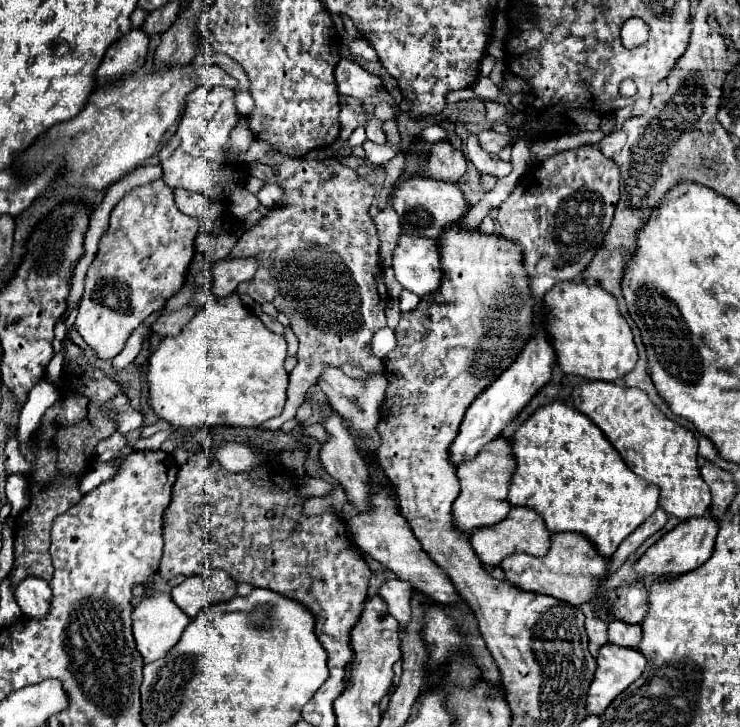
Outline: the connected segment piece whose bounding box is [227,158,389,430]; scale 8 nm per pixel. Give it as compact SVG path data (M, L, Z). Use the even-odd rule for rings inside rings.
M285 158L277 166L277 184L285 192L281 204L249 228L227 256L257 260L255 276L249 282L241 282L237 286L237 294L249 294L259 304L271 302L277 312L283 312L291 320L289 326L299 340L299 362L291 372L285 410L281 416L265 422L263 430L279 430L283 422L295 418L305 400L307 388L319 380L327 366L337 366L351 378L383 374L383 360L375 358L371 352L371 336L379 328L387 326L385 306L389 302L387 288L383 284L383 270L379 266L379 236L373 218L369 216L369 206L375 196L373 186L355 170L343 166L337 158Z

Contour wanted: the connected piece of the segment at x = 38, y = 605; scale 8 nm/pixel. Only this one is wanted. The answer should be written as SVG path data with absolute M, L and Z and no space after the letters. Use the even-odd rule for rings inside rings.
M27 576L27 580L21 580L15 586L15 602L19 604L21 612L27 618L43 618L49 610L51 602L51 588L45 580Z

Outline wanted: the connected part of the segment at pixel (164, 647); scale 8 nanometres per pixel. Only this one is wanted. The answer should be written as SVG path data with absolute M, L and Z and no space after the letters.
M155 592L151 596L145 596L133 608L131 618L133 618L133 636L135 636L135 642L137 642L137 650L141 652L145 664L163 658L179 642L183 630L191 622L191 618L183 610L179 610L179 606L165 592Z

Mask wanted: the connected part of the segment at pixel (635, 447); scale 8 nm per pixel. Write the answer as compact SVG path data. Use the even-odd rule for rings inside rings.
M583 382L577 384L571 392L571 402L573 408L585 414L595 426L601 428L605 438L615 446L623 462L631 472L641 476L643 480L655 484L659 488L659 506L671 514L677 516L679 520L689 520L689 518L701 518L707 514L709 504L711 504L711 492L707 484L703 484L697 468L697 440L693 432L687 428L675 424L669 420L665 414L661 414L647 398L647 394L639 388L625 388L613 382Z

